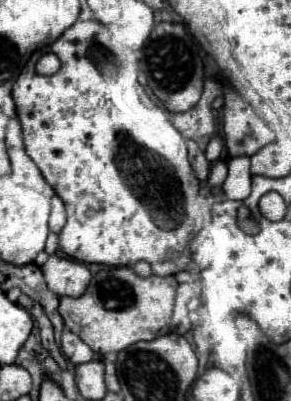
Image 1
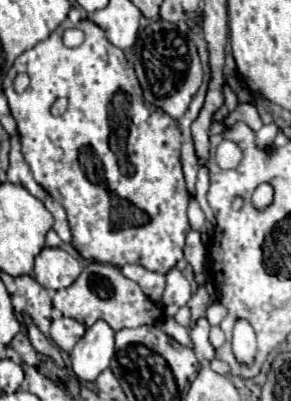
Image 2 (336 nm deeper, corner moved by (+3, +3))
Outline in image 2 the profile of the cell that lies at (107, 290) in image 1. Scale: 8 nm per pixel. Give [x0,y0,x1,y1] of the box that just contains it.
[53,263,161,331]

